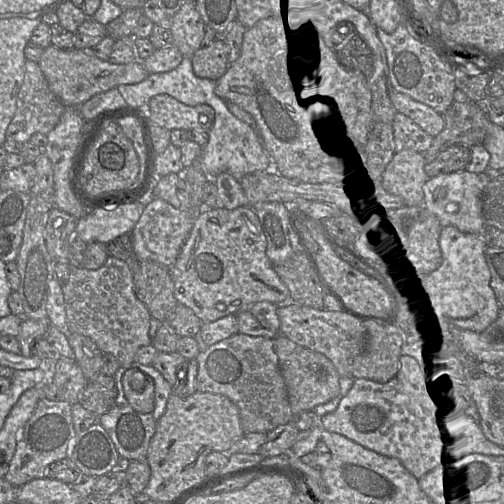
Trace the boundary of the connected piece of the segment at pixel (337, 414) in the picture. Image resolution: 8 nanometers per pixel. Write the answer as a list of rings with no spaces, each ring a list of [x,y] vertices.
[[[407,351],[401,356],[398,373],[386,383],[354,379],[353,387],[340,400],[337,409],[320,418],[320,425],[324,430],[341,434],[366,449],[398,459],[418,480],[447,460],[454,439],[452,409],[427,375],[422,355],[415,351]]]

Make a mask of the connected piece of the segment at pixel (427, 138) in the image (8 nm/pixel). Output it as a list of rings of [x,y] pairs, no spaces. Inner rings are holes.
[[[397,112],[392,122],[394,136],[394,152],[412,150],[418,153],[426,152],[433,137],[422,130],[409,117]]]

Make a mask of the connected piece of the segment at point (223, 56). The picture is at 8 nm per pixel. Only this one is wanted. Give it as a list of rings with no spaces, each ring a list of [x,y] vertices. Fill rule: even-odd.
[[[224,36],[208,46],[202,46],[191,57],[195,75],[213,81],[221,78],[227,71],[230,47]]]

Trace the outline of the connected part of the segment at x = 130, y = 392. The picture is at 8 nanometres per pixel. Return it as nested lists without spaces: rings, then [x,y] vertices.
[[[137,367],[126,370],[122,378],[124,394],[132,408],[140,413],[151,413],[155,408],[155,382]]]

